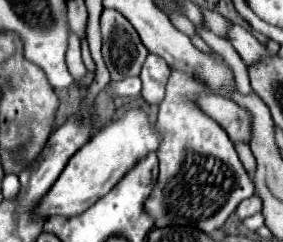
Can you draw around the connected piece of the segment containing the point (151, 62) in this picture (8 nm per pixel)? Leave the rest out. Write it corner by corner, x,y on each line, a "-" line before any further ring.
150,53
142,67
142,73
140,73
142,97
146,103
158,105
164,99
164,87
166,87
168,77
170,77
168,63
160,55

